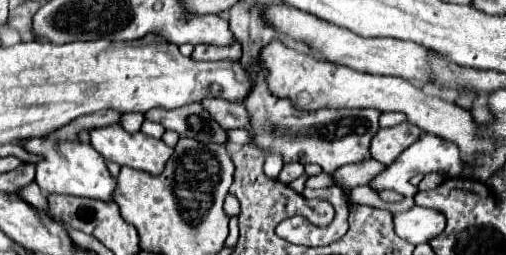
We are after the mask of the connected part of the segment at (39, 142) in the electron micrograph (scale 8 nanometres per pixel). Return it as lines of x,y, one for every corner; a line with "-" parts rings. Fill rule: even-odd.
44,137
28,139
26,147
28,153
36,153
44,157
36,163
36,183
40,185
44,195
50,193
62,193
62,195
76,195
76,197
88,197
98,201
114,201
116,191
116,179
110,175
104,157
86,143
76,141
50,141

